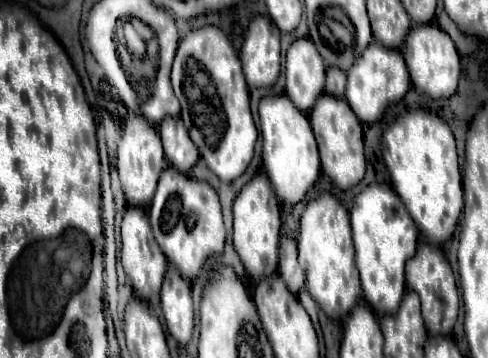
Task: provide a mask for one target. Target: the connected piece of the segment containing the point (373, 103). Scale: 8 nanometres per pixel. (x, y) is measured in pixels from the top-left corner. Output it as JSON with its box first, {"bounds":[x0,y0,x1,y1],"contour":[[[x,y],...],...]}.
{"bounds":[346,43,410,125],"contour":[[[372,43],[348,71],[346,101],[352,107],[352,111],[356,111],[356,117],[362,123],[372,125],[384,117],[390,105],[402,101],[408,89],[410,89],[410,79],[408,79],[408,69],[404,67],[402,55],[394,49],[384,49],[382,45]]]}

